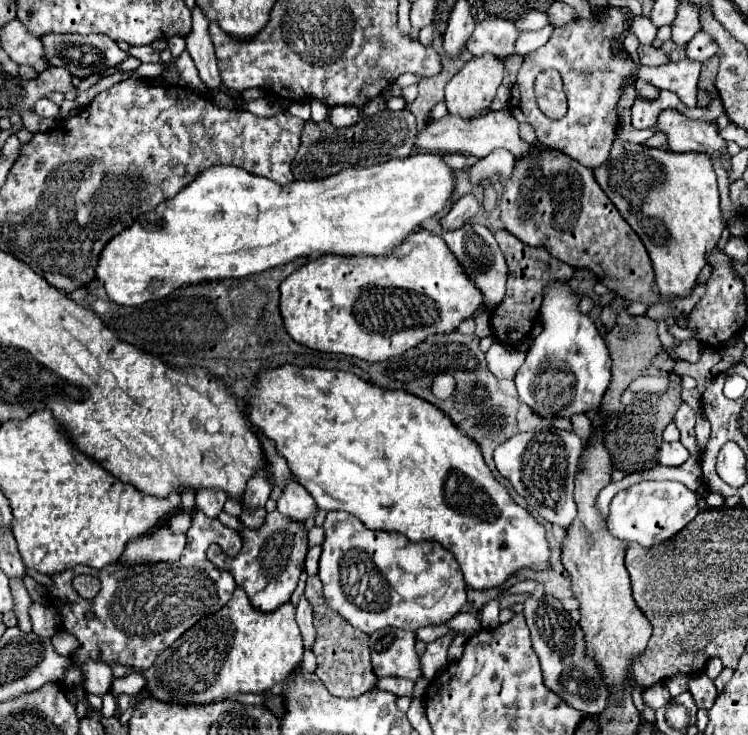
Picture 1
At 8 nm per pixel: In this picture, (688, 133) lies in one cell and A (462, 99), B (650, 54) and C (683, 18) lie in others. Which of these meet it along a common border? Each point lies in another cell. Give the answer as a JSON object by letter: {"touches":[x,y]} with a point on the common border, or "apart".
{"A":"apart","B":"apart","C":"apart"}

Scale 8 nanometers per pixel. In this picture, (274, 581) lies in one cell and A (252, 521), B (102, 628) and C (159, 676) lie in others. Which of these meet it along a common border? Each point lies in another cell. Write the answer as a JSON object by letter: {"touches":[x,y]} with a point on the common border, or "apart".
{"A":{"touches":[259,528]},"B":{"touches":[227,555]},"C":{"touches":[256,607]}}

